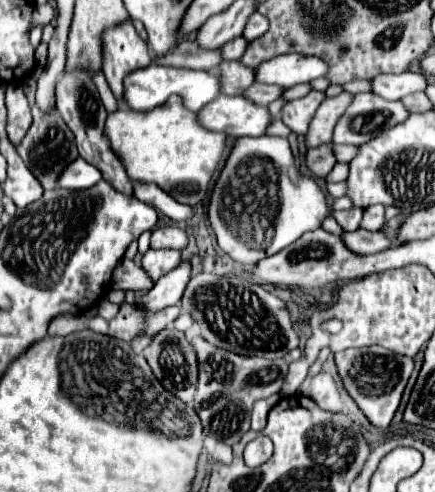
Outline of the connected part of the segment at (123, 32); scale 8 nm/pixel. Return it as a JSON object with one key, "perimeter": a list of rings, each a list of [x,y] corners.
{"perimeter":[[[130,19],[104,33],[104,67],[102,69],[114,97],[120,103],[122,103],[126,73],[144,69],[148,65],[152,65],[148,45],[146,41],[138,37]]]}

